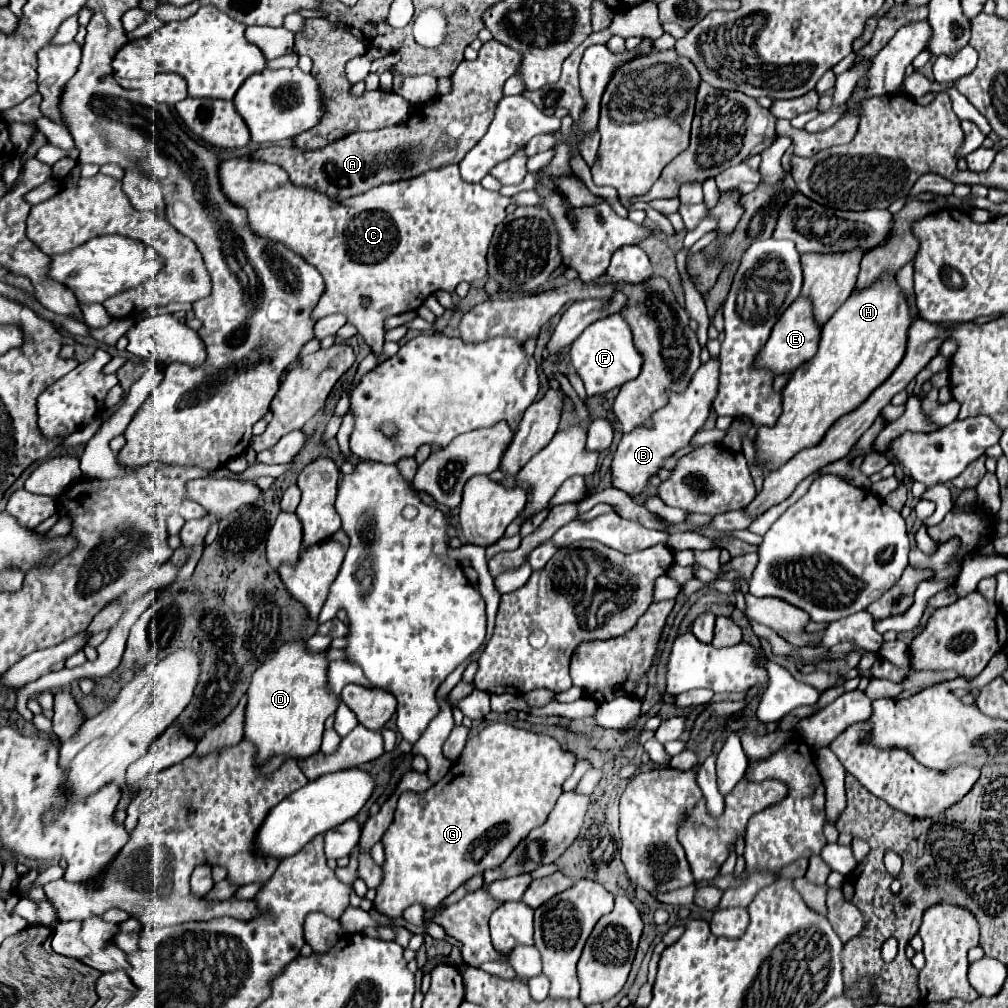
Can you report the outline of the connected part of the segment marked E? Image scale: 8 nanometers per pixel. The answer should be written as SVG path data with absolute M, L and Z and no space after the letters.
M798 297L774 325L768 343L764 345L760 357L756 359L756 365L770 369L774 375L796 371L802 363L806 363L816 355L818 343L820 343L820 331L822 331L822 325L814 319L812 301L808 297Z

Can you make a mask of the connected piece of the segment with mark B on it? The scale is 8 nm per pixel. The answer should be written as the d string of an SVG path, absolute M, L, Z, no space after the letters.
M718 359L704 363L700 371L696 371L692 383L688 385L688 391L670 395L670 403L652 417L654 419L652 429L638 427L636 431L626 433L610 465L612 487L628 493L630 497L644 495L650 477L658 475L658 471L664 467L664 459L672 457L678 449L686 447L692 435L704 425L712 407L712 399L716 395L716 383L718 383Z

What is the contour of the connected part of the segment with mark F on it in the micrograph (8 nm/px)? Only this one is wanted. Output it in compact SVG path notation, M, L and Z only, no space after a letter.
M618 313L586 327L584 333L578 337L578 341L572 343L570 357L576 373L584 381L588 397L604 395L616 387L622 387L626 381L636 379L644 363L644 357L634 345L634 337L628 323Z

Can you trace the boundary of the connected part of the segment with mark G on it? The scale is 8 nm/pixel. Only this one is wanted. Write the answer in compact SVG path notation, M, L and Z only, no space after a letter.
M492 723L472 737L462 751L462 761L452 765L444 779L424 791L424 795L404 793L400 797L394 821L382 837L386 861L382 865L384 879L374 899L378 913L394 919L414 903L420 903L426 911L434 911L444 897L470 877L484 873L488 867L498 867L510 855L512 847L550 815L556 799L562 795L562 783L574 771L574 763L574 755L564 753L556 739L504 723Z

